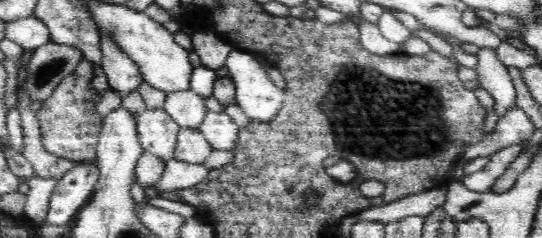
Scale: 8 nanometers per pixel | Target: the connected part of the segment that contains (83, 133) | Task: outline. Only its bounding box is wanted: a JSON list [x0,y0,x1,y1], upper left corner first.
[37,60,103,161]

